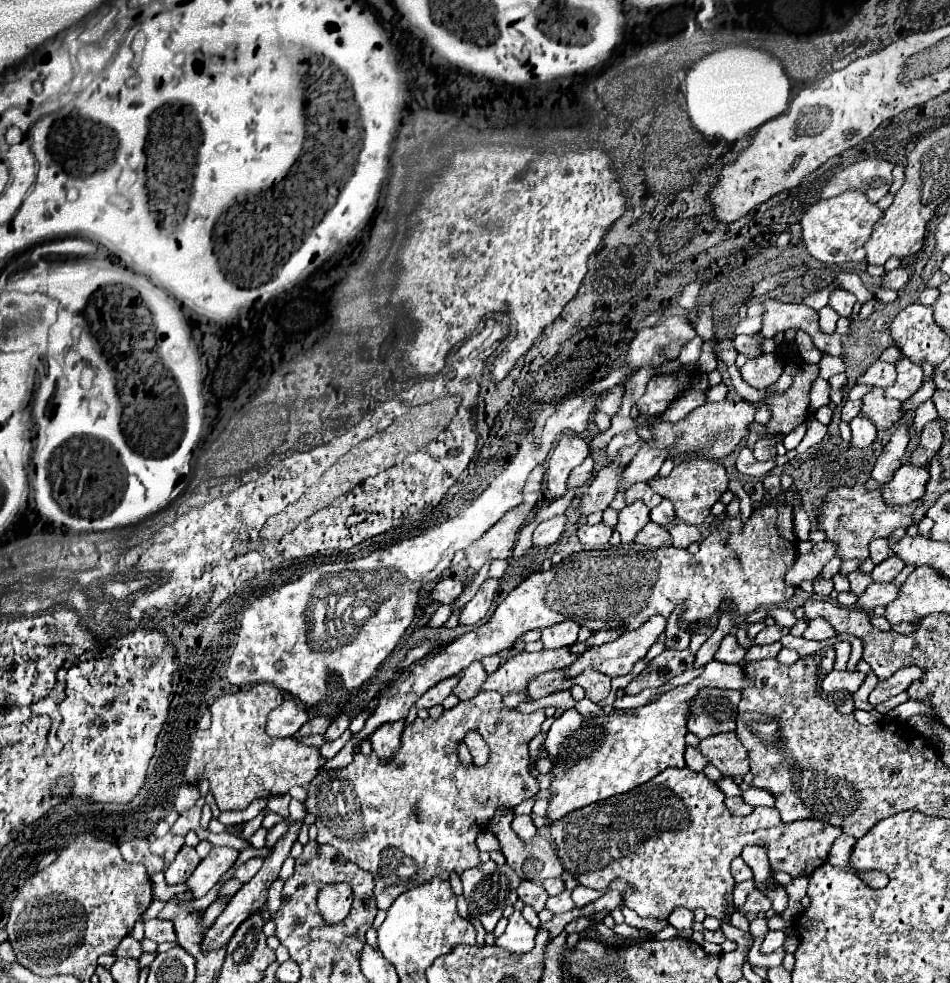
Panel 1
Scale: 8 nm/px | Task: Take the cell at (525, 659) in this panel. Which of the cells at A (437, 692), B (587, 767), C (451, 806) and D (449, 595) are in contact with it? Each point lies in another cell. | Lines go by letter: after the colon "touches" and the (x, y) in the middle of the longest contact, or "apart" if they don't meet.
A: apart
B: apart
C: touches (492, 691)
D: apart

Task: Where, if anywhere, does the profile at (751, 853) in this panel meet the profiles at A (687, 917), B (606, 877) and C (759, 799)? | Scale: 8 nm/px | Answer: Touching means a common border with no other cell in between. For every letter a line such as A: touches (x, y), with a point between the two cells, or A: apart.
A: apart
B: touches (763, 848)
C: apart

